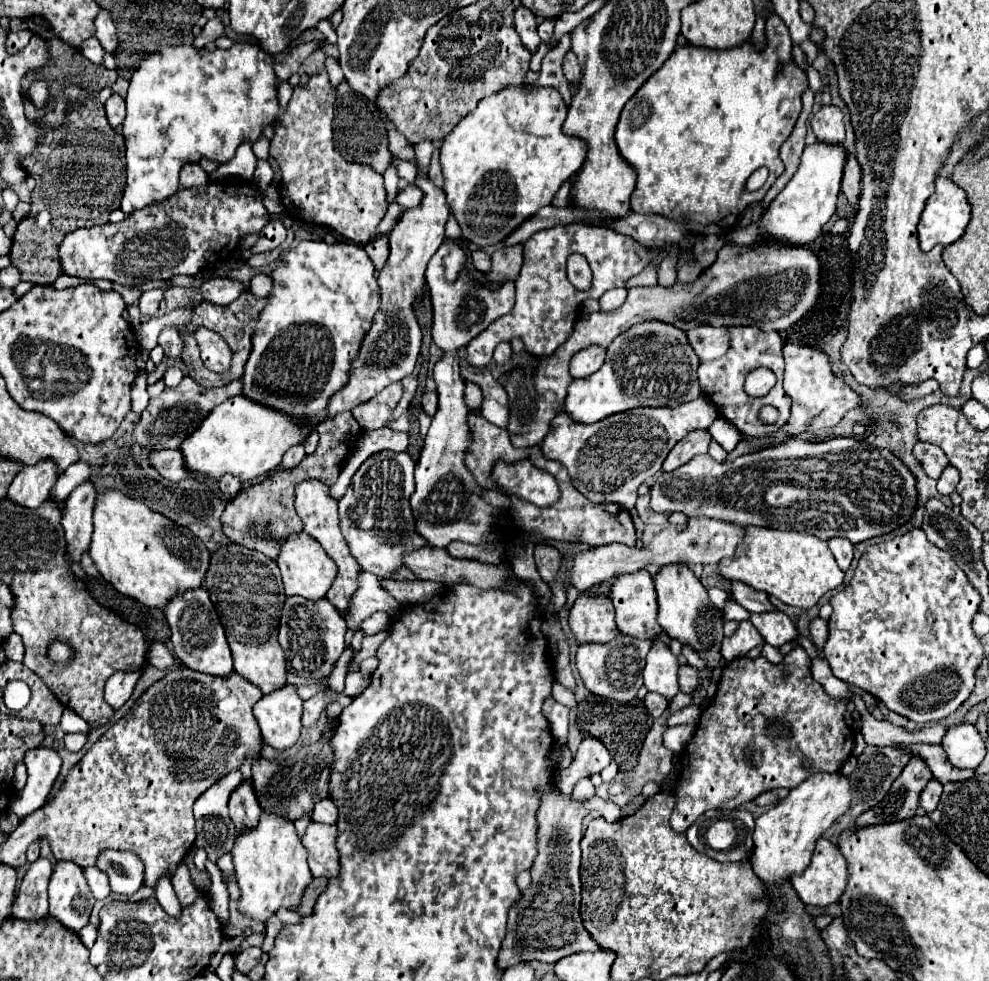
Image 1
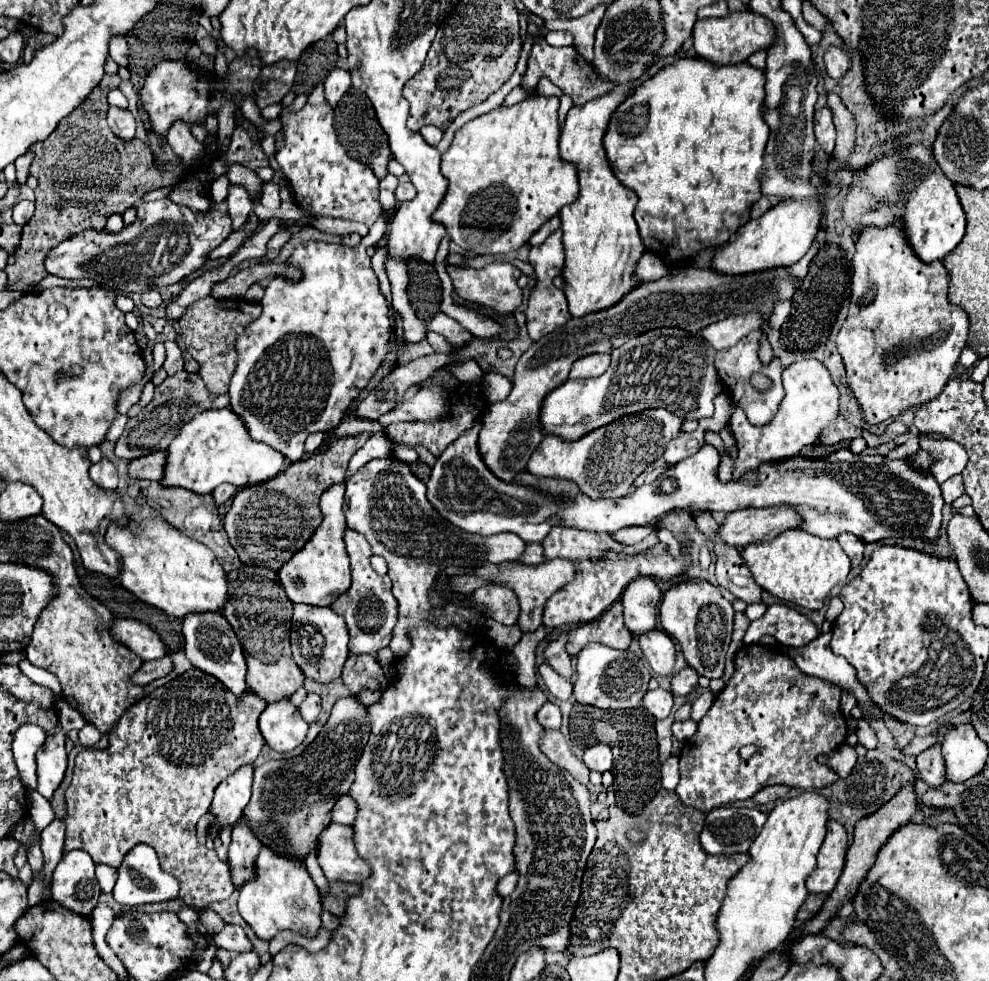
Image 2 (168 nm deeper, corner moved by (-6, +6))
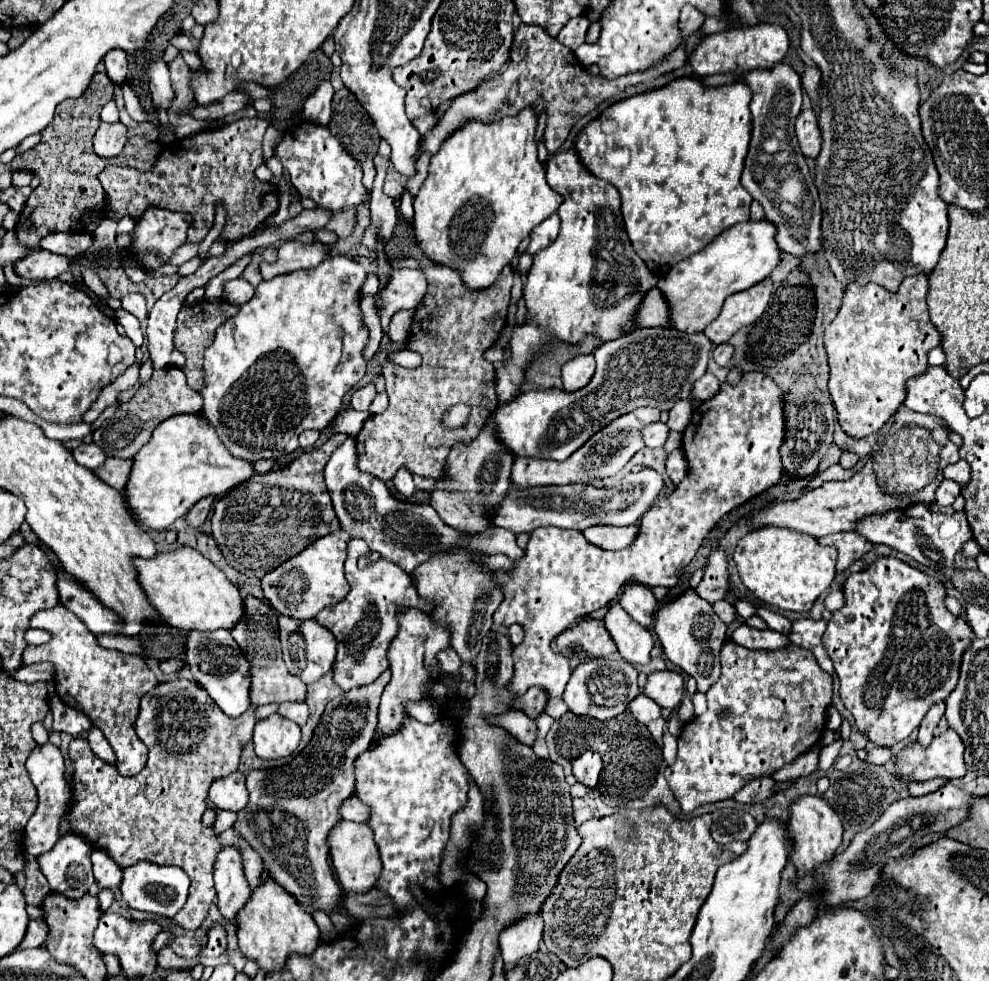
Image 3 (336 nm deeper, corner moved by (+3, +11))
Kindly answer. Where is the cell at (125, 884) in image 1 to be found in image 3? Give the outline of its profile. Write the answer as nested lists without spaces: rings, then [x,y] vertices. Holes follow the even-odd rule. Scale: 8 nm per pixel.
[[[143,859],[135,865],[123,867],[123,881],[119,885],[121,897],[129,907],[141,909],[141,911],[151,911],[151,913],[165,915],[165,917],[175,917],[177,911],[185,905],[187,889],[189,889],[189,877],[185,875],[185,871],[181,871],[179,867],[157,865],[147,859]]]

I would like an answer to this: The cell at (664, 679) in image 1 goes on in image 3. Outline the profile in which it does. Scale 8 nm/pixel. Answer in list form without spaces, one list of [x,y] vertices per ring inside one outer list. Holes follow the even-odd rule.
[[[619,603],[607,611],[605,625],[625,661],[637,665],[645,665],[651,661],[651,649],[655,645],[653,635],[649,633],[649,629],[633,621]]]

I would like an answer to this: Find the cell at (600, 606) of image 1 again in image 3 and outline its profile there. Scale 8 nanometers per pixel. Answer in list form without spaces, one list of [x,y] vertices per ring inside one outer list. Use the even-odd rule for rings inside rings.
[[[583,619],[571,629],[555,637],[555,645],[561,655],[577,655],[581,659],[609,657],[617,651],[613,637],[609,635],[603,619]]]

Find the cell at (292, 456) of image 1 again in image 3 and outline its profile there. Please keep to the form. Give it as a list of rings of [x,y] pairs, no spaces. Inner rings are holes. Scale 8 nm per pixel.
[[[339,253],[323,259],[313,269],[299,269],[269,281],[261,281],[255,295],[239,307],[239,313],[217,329],[213,345],[205,351],[205,405],[201,415],[209,419],[221,441],[235,457],[249,461],[287,455],[291,443],[305,429],[325,429],[341,409],[341,401],[357,385],[367,367],[363,349],[369,329],[361,311],[365,267],[351,255]]]

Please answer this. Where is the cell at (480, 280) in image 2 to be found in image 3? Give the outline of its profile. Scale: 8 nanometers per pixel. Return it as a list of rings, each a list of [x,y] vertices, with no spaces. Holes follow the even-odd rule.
[[[421,257],[419,261],[429,287],[425,299],[415,311],[411,341],[407,347],[421,351],[425,359],[417,369],[405,369],[393,363],[383,365],[389,407],[381,415],[371,415],[357,437],[361,471],[369,471],[387,481],[395,477],[401,465],[411,473],[437,479],[451,447],[459,441],[475,439],[499,405],[495,395],[495,369],[485,361],[483,353],[493,345],[505,325],[515,279],[513,267],[505,265],[491,287],[471,291],[465,287],[457,269],[429,263]],[[423,329],[429,337],[423,337]],[[457,403],[469,405],[471,413],[463,427],[449,429],[443,423],[443,415]]]

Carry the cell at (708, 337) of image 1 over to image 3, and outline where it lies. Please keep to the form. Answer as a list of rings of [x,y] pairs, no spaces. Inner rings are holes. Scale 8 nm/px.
[[[771,277],[757,283],[753,289],[745,289],[739,293],[733,293],[725,299],[721,313],[715,321],[711,321],[705,327],[705,335],[713,345],[721,345],[729,341],[729,337],[739,331],[745,325],[751,325],[757,321],[757,317],[765,311],[769,295],[771,295]]]

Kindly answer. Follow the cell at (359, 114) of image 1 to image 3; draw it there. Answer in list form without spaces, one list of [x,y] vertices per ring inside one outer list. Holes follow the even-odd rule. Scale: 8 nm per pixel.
[[[335,111],[333,117],[331,117],[331,121],[329,121],[329,125],[327,125],[327,129],[329,129],[329,131],[339,139],[339,143],[359,161],[359,165],[363,167],[363,185],[371,191],[371,183],[373,183],[373,179],[375,179],[373,159],[375,159],[377,149],[379,149],[379,143],[381,143],[381,137],[379,137],[375,125],[371,123],[371,119],[365,117],[365,121],[363,121],[363,117],[357,115],[357,113],[339,113],[339,111]]]

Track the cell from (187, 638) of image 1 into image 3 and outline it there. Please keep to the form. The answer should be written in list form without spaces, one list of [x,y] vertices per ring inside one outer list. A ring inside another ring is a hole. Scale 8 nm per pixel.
[[[227,629],[189,631],[185,661],[191,667],[195,681],[209,691],[211,699],[221,707],[225,715],[237,717],[249,707],[249,663],[245,661],[245,655],[241,659],[241,649]]]

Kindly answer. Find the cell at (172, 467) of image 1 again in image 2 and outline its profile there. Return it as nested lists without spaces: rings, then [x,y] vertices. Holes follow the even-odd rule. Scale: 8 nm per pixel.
[[[154,452],[130,462],[130,476],[136,480],[160,480],[164,472],[166,452]]]

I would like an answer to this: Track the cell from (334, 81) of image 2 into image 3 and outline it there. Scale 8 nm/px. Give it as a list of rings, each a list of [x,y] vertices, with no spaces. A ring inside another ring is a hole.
[[[321,81],[321,85],[305,99],[303,117],[317,125],[327,125],[331,119],[331,97],[335,89],[331,81]]]

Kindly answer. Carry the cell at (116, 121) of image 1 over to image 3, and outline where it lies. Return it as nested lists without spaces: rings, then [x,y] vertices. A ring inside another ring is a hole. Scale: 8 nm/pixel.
[[[101,121],[93,139],[93,149],[97,155],[115,157],[121,153],[125,143],[127,143],[127,127],[121,121],[117,123]]]

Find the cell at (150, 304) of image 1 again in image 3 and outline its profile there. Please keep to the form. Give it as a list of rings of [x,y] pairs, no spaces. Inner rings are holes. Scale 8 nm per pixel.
[[[129,293],[121,299],[121,305],[125,311],[133,313],[139,321],[147,319],[147,301],[145,301],[145,295],[143,293]]]

